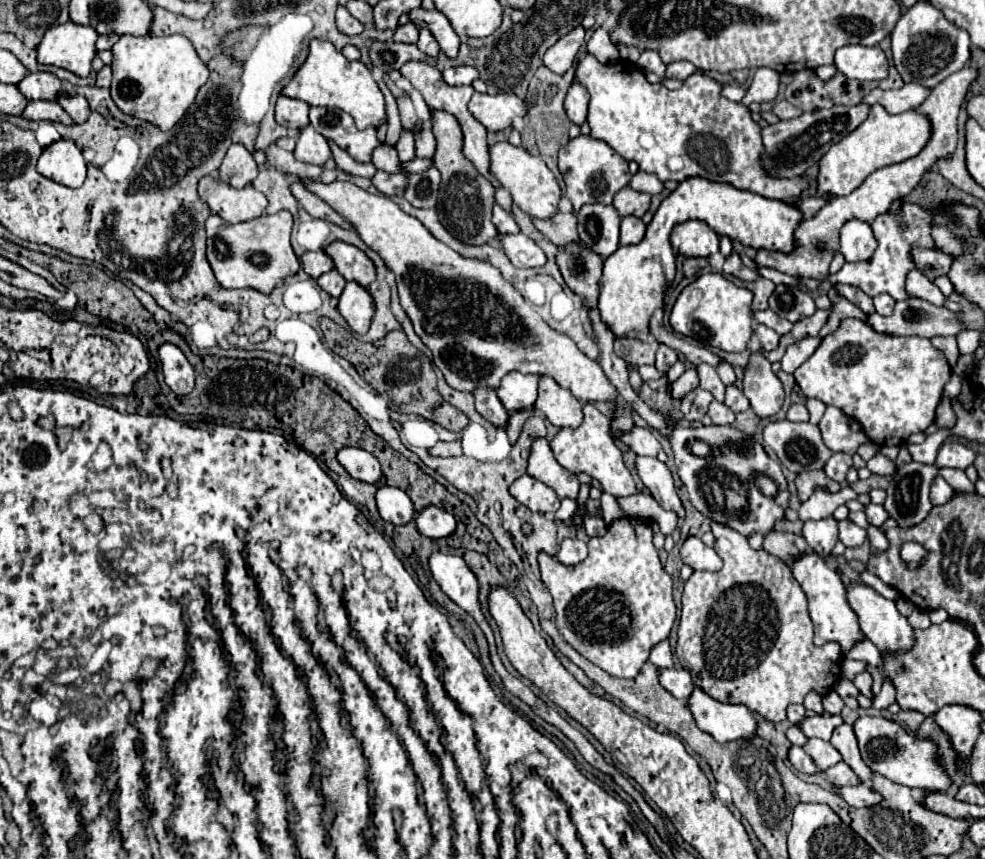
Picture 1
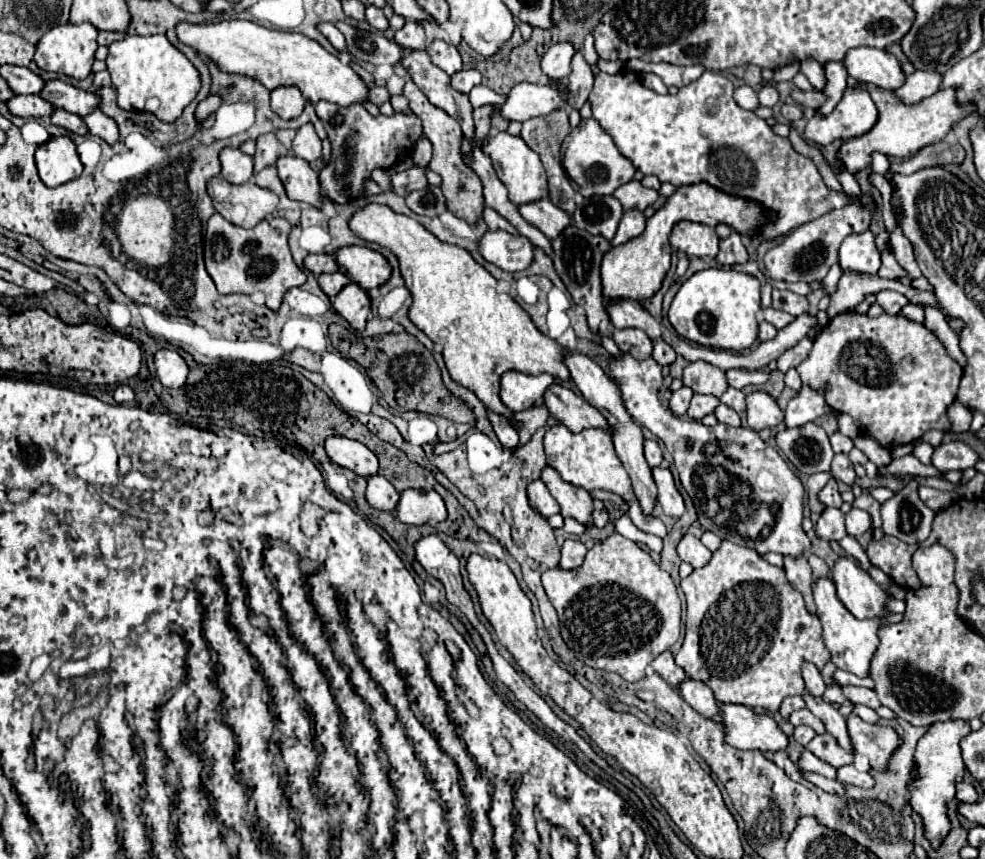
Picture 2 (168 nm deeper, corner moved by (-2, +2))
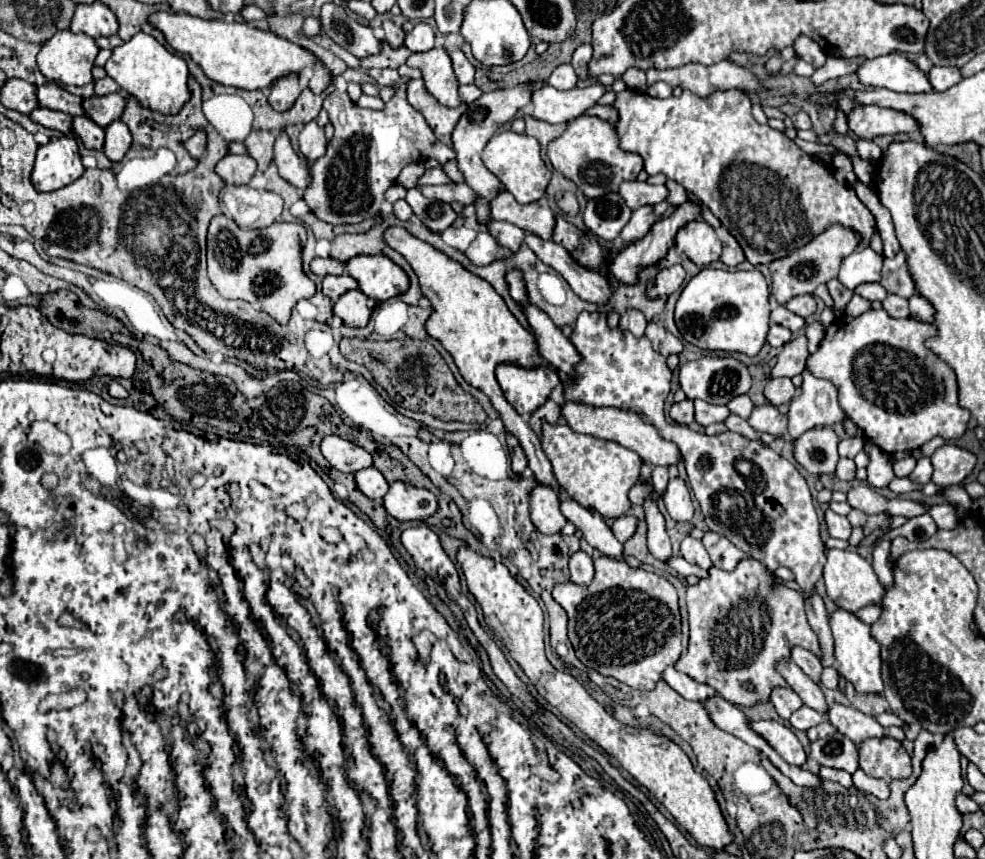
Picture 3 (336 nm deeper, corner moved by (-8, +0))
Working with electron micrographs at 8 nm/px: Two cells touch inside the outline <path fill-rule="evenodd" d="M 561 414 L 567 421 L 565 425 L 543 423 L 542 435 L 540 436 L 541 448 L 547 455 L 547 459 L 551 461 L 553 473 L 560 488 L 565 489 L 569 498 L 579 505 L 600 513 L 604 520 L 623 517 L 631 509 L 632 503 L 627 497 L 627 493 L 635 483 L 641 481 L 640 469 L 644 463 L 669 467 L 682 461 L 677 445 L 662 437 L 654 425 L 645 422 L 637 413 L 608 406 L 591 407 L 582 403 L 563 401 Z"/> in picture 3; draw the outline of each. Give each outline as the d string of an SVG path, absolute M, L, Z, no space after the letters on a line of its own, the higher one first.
M563 401L561 414L565 421L567 421L566 425L569 425L572 431L583 435L591 435L597 437L597 439L615 441L615 443L635 451L643 463L648 463L652 466L669 467L677 465L679 461L682 461L677 445L673 441L662 437L654 425L645 422L637 413L608 406L591 407L582 403Z
M547 422L543 423L540 443L551 461L555 479L570 499L587 509L594 509L604 520L617 519L628 513L632 503L627 493L641 481L640 469L644 464L635 451L615 441L576 433L566 424Z

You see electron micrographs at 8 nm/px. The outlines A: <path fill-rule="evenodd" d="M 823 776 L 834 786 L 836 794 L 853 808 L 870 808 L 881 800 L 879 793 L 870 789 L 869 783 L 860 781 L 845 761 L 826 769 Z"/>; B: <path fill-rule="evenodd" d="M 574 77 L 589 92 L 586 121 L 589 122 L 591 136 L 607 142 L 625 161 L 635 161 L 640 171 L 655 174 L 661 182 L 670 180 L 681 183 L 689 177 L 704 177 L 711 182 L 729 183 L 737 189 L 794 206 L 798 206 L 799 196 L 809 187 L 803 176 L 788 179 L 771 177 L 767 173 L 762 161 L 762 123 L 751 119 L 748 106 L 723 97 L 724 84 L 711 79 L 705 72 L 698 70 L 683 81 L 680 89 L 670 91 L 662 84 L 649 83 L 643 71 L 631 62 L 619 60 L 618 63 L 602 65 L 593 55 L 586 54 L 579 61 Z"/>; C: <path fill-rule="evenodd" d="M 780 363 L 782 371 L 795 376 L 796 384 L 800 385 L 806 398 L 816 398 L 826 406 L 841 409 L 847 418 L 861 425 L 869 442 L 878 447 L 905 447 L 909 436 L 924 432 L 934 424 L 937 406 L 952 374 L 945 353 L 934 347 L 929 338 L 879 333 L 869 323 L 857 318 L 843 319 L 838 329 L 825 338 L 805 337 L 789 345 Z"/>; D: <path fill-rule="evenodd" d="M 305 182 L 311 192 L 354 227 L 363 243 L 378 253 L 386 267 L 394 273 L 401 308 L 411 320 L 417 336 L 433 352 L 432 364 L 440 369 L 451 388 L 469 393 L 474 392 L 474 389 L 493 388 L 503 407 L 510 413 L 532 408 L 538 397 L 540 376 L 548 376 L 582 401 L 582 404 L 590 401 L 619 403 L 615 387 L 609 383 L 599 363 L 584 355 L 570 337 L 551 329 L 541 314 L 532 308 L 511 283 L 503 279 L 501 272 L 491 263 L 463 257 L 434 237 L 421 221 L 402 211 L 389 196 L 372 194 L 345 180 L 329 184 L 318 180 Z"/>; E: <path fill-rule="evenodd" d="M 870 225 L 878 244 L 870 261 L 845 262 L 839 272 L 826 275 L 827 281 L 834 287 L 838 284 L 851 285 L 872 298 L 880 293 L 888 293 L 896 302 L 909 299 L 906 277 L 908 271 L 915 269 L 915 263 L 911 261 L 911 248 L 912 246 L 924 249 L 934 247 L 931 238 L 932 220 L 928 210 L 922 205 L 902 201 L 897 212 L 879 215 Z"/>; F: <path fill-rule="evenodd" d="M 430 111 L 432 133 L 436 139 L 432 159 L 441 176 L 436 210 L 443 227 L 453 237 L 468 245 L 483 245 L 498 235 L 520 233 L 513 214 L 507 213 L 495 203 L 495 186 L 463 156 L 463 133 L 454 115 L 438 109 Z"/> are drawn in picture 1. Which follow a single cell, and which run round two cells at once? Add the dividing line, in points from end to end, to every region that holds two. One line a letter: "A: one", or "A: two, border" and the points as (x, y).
A: two, border (862, 782), (854, 785), (834, 786)
B: one
C: two, border (822, 338), (814, 351), (793, 373)
D: two, border (540, 375), (511, 370), (501, 379), (496, 390)
E: one
F: two, border (496, 204), (491, 210), (490, 220), (498, 234)

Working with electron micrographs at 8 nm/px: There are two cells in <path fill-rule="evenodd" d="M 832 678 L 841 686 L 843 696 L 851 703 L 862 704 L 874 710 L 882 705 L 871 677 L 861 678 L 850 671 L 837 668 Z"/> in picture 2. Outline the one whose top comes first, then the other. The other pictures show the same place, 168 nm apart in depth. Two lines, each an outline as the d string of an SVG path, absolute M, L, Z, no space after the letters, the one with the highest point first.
M836 669L832 678L834 681L839 684L839 686L859 686L859 687L870 687L875 688L875 684L871 677L858 677L847 670Z
M841 686L843 696L851 703L862 704L870 709L878 709L882 703L879 701L875 688L859 686Z

